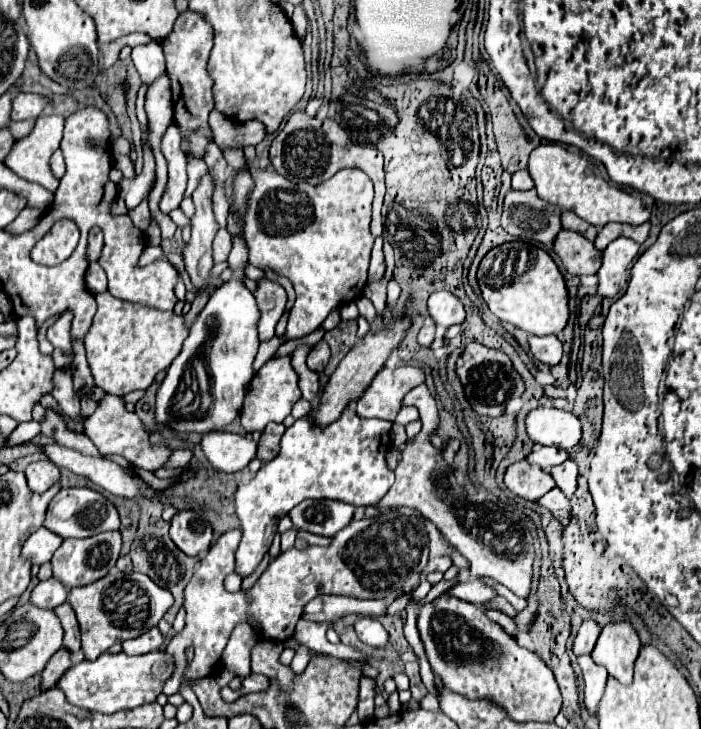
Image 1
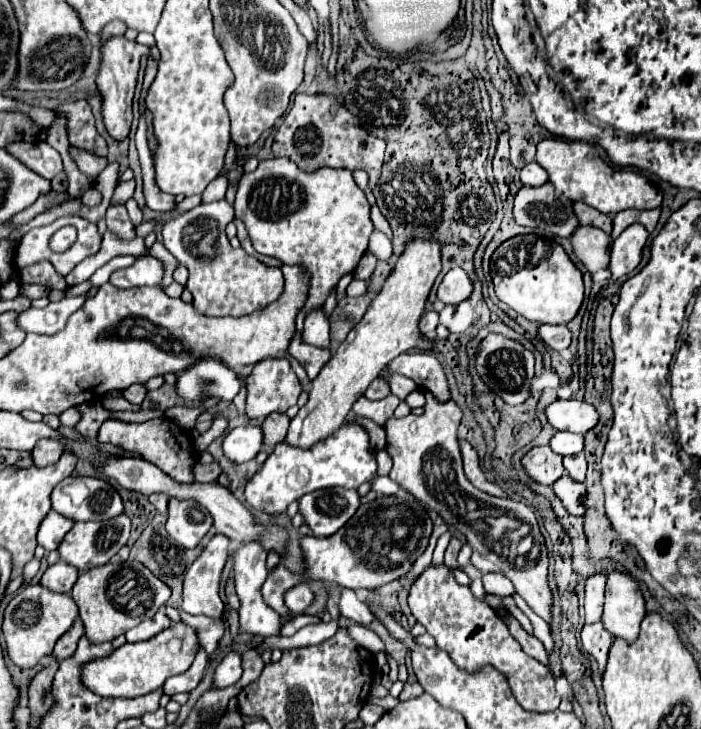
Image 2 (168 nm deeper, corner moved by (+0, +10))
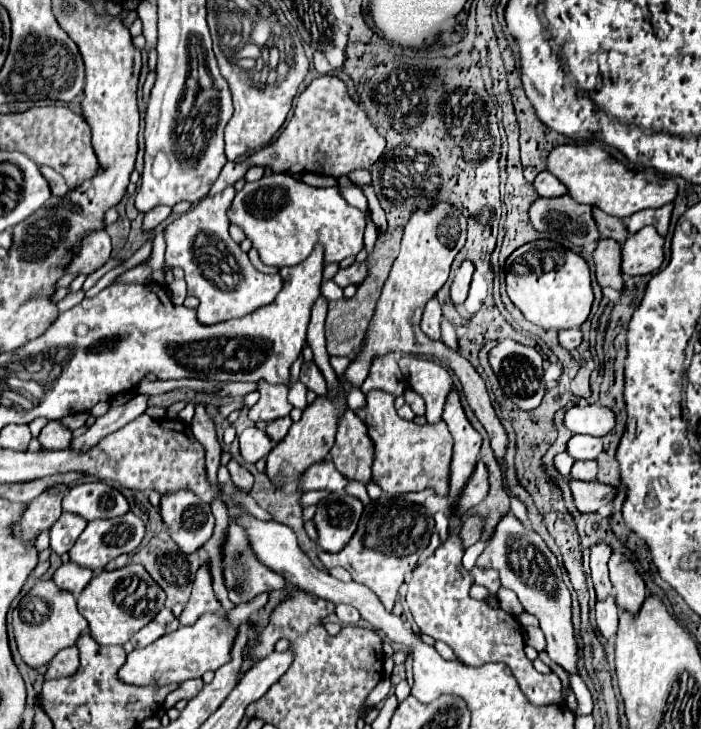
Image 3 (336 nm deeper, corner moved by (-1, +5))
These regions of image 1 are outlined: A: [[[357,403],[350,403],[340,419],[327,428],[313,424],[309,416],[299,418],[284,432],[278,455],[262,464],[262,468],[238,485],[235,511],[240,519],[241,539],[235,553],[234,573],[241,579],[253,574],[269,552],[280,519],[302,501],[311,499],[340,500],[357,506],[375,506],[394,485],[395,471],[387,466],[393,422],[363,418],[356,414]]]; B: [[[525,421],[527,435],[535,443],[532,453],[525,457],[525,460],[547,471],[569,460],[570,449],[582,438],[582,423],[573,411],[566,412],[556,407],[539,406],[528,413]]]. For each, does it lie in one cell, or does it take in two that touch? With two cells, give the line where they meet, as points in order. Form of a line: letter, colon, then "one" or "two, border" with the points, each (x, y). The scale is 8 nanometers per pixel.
A: one
B: two, border (535, 444), (556, 445), (569, 450)

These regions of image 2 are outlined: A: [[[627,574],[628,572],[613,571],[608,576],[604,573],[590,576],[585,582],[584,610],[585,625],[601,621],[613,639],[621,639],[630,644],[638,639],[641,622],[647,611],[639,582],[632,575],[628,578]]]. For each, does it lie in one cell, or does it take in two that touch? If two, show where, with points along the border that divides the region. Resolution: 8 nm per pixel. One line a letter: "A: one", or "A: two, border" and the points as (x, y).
A: two, border (607, 576), (604, 584), (601, 620)

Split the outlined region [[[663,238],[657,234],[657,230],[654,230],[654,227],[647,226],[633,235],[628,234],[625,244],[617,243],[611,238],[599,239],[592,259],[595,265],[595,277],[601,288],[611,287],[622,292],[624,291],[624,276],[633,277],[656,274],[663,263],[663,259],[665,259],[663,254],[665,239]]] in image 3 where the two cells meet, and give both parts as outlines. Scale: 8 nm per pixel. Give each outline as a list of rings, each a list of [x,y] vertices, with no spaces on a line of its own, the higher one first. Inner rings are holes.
[[[647,226],[633,235],[628,234],[622,244],[622,273],[624,276],[656,274],[665,259],[665,239],[657,234],[654,227]]]
[[[601,238],[593,252],[595,277],[602,287],[611,287],[624,291],[624,274],[622,273],[622,244],[613,239]]]

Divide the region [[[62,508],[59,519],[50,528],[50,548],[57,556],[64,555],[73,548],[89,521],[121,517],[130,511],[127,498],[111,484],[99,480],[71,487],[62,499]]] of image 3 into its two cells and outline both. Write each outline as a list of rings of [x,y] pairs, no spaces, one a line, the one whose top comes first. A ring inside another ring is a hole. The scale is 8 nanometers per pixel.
[[[99,480],[71,487],[62,499],[62,508],[88,522],[121,517],[130,511],[127,498],[111,484]]]
[[[62,512],[56,523],[50,528],[50,548],[61,556],[69,552],[77,539],[79,539],[88,521],[69,512]]]

